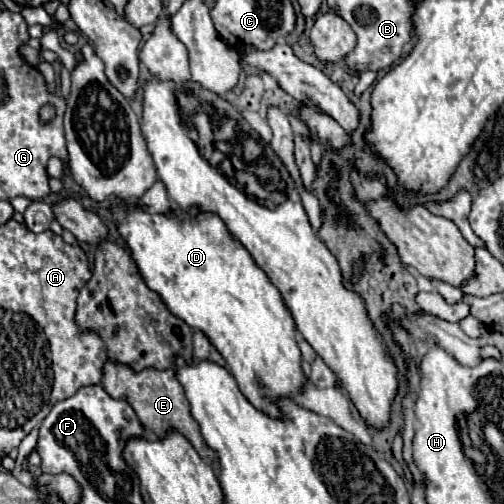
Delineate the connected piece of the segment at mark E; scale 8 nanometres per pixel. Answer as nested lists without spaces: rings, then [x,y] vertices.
[[[107,360],[103,364],[103,380],[101,380],[101,384],[103,384],[103,388],[107,390],[109,396],[123,398],[123,400],[127,400],[131,404],[131,408],[135,410],[137,418],[141,420],[141,426],[145,428],[145,432],[165,436],[165,432],[169,428],[175,428],[195,446],[195,450],[201,454],[203,460],[207,460],[209,464],[215,464],[215,452],[211,448],[207,448],[207,444],[203,442],[203,438],[199,434],[199,426],[195,426],[195,420],[191,418],[189,402],[185,398],[183,386],[175,378],[173,368],[167,368],[167,370],[145,368],[141,372],[135,372],[127,364]]]

